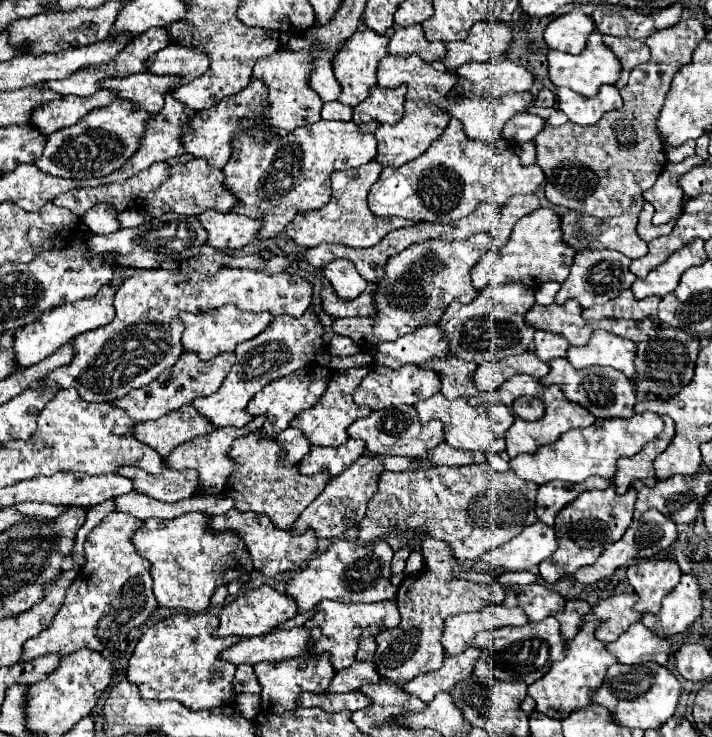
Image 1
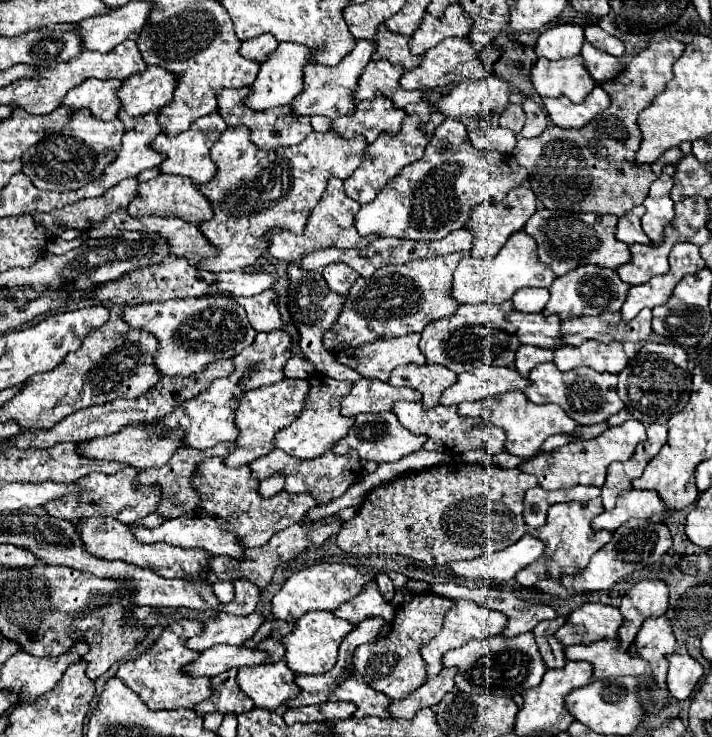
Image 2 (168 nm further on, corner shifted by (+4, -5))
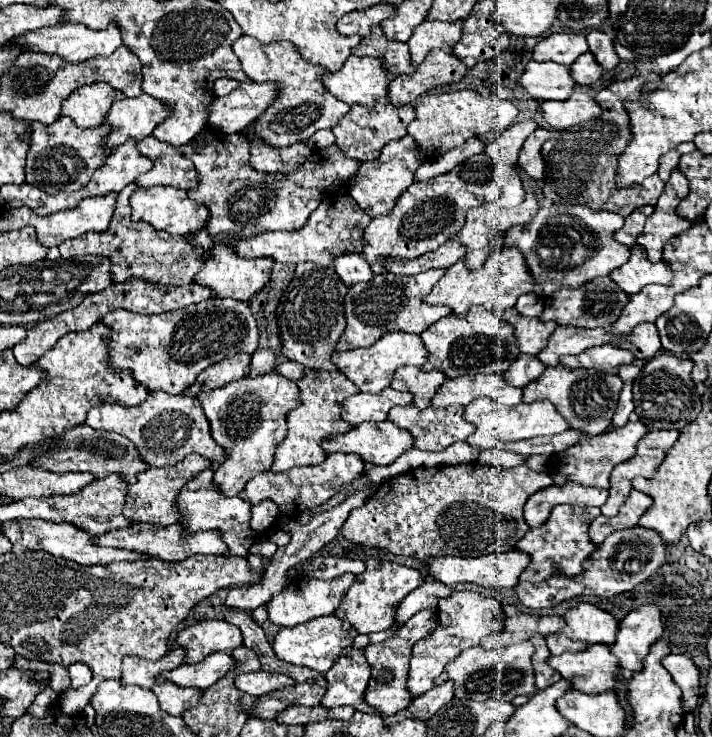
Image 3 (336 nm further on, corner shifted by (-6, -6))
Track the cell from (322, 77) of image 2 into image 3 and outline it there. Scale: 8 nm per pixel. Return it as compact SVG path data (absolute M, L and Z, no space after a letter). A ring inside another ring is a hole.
M240 36L232 44L234 54L240 58L242 70L252 82L274 82L278 84L278 96L270 108L254 120L254 136L258 136L264 144L272 148L284 148L302 140L308 140L316 130L334 128L340 118L350 110L348 104L342 104L334 96L326 92L322 86L322 74L326 68L314 66L302 56L290 42L272 42L260 44L252 36Z

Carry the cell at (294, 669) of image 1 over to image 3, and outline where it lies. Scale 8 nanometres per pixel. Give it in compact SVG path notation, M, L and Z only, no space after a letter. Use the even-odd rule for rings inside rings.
M258 670L258 672L248 672L242 676L236 676L234 684L238 690L258 698L258 696L264 696L266 692L272 692L272 690L278 690L284 686L292 686L294 680L286 674L270 674L270 672Z

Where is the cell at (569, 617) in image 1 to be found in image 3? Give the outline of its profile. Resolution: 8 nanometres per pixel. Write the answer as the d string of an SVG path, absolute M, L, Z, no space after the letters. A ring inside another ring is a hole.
M536 634L536 636L530 638L530 642L534 644L534 650L536 650L534 656L532 656L532 660L534 660L534 686L536 686L536 692L538 692L538 690L548 688L550 684L562 680L562 678L560 678L558 672L556 672L554 668L550 668L550 664L546 662L546 658L550 656L550 652L548 652L548 648L546 648L544 636Z

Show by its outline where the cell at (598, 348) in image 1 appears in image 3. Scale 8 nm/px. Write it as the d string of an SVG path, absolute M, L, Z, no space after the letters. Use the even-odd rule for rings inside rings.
M602 344L588 348L578 356L562 356L560 362L568 368L594 368L606 374L618 374L620 366L634 362L634 354L612 344Z

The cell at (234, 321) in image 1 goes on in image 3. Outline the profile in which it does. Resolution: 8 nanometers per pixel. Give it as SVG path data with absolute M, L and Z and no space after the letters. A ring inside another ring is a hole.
M210 298L158 316L114 310L100 322L112 332L108 344L110 368L116 372L130 370L134 380L150 392L162 390L172 396L182 394L208 366L236 352L254 354L258 348L258 326L250 312L250 304L232 298Z

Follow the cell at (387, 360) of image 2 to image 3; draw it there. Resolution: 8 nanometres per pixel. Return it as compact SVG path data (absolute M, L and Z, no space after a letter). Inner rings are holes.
M386 332L376 344L370 348L358 348L358 350L346 350L346 352L334 352L332 354L334 366L352 380L360 392L378 394L382 388L386 388L392 382L392 376L396 368L400 366L420 366L426 362L426 348L418 334L406 334L406 332Z

